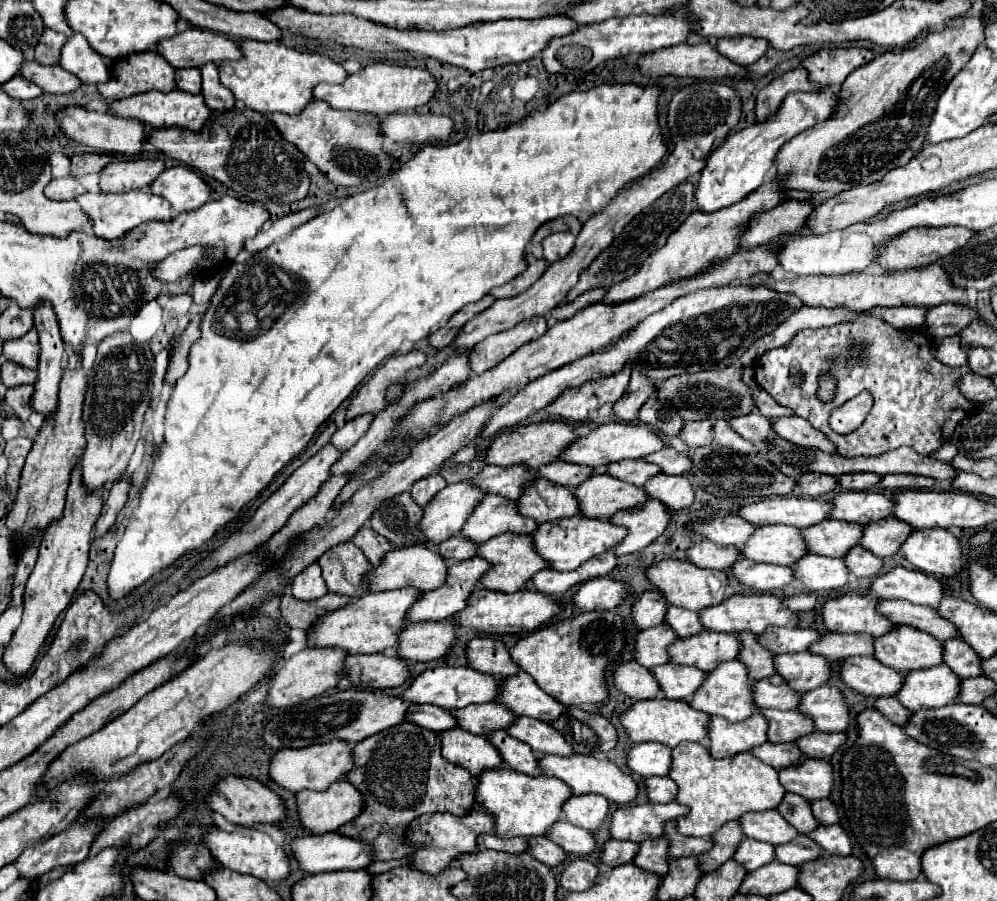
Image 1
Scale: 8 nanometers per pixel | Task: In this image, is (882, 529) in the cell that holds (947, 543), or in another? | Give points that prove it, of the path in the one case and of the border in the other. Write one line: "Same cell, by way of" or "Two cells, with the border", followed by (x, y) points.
Two cells, with the border (901, 554), (901, 546), (905, 543), (905, 540), (907, 540), (907, 538), (911, 534), (913, 534), (913, 532), (916, 529)

